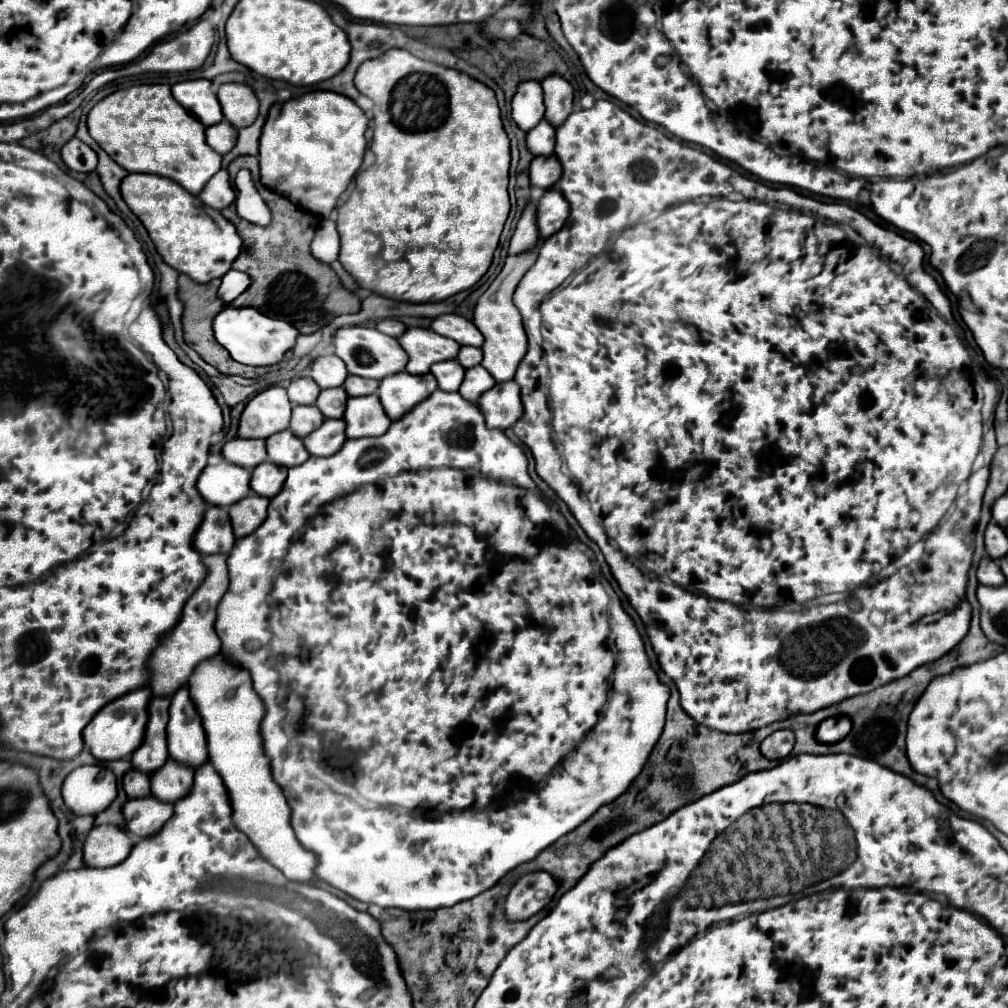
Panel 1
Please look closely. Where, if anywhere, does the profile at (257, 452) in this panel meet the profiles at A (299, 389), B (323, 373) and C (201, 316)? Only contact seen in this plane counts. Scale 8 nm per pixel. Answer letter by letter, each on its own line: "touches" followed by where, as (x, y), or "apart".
A: apart
B: apart
C: apart

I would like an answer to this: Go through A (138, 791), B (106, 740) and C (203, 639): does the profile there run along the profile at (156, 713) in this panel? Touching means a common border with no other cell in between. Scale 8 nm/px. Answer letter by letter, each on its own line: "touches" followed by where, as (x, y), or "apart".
A: touches (141, 771)
B: touches (145, 729)
C: touches (161, 696)

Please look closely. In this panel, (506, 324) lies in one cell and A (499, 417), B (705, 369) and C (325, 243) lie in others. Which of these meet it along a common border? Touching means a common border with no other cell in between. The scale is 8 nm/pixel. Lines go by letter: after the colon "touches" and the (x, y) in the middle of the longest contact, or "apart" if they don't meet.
A: touches (504, 381)
B: touches (520, 313)
C: apart

